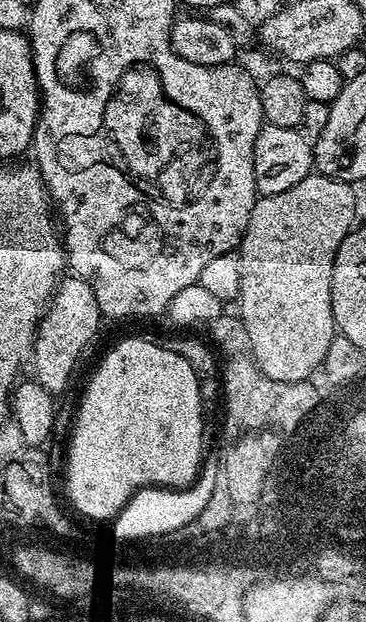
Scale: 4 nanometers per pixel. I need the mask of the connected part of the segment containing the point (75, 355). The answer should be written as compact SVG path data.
M67 275L57 285L46 311L42 314L42 321L38 323L38 334L34 339L32 353L33 379L50 393L59 394L64 391L82 351L93 342L102 323L104 317L96 302L96 294L92 294L89 286L77 276Z

